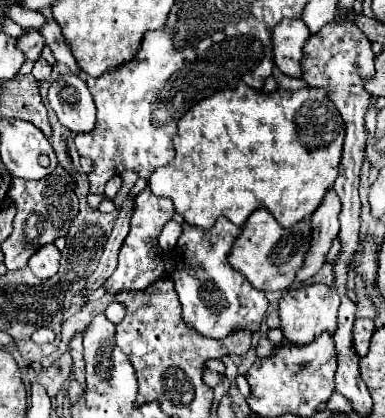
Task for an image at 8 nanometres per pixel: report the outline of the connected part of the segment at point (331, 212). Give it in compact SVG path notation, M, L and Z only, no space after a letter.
M327 189L321 205L311 217L313 225L313 239L311 239L311 249L307 253L307 261L303 263L303 269L299 271L297 283L311 279L323 265L325 255L333 243L333 239L339 233L339 211L341 211L341 201L335 189Z

